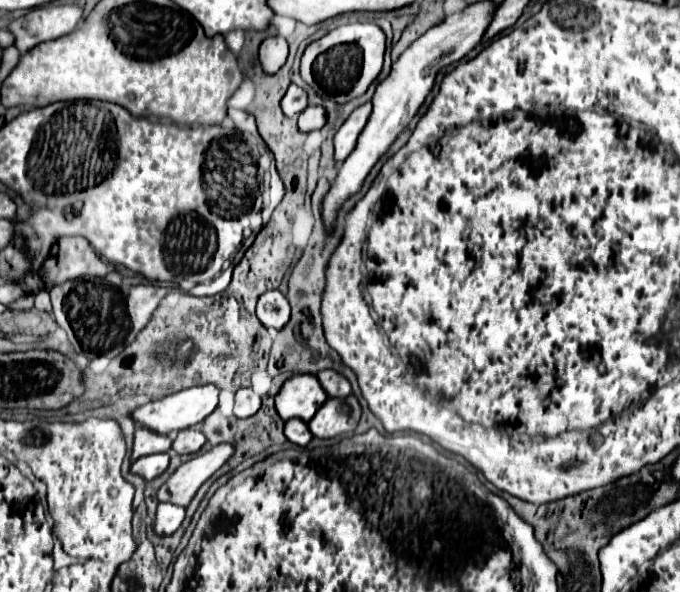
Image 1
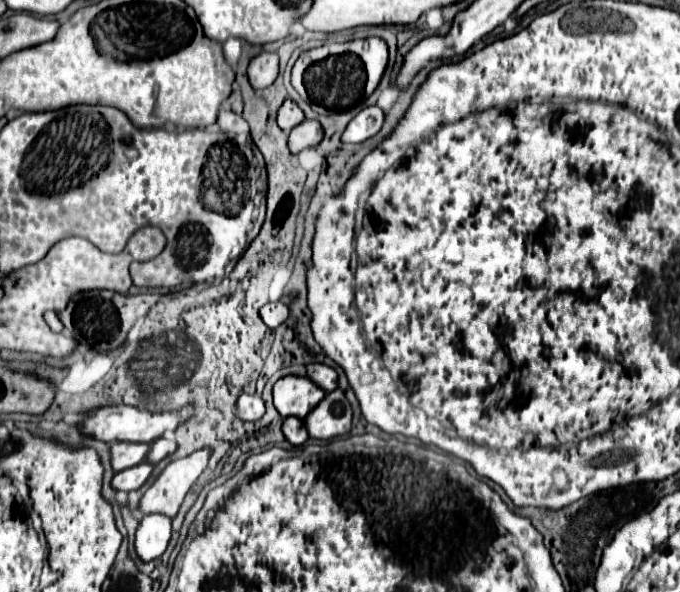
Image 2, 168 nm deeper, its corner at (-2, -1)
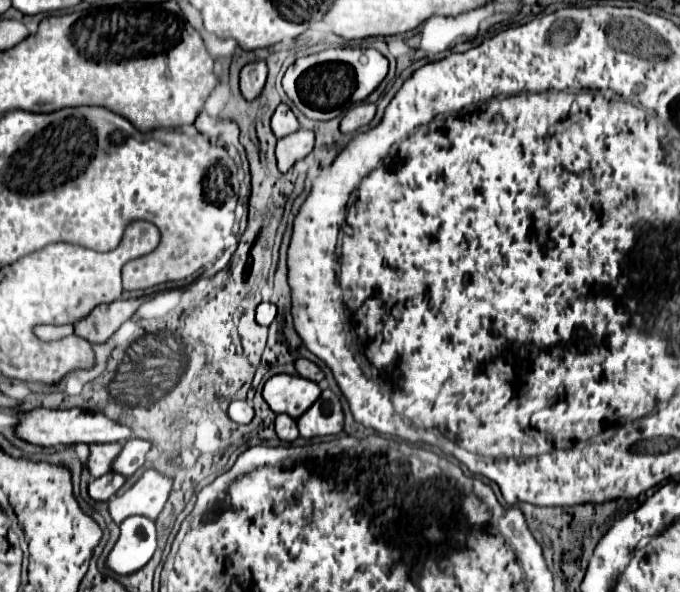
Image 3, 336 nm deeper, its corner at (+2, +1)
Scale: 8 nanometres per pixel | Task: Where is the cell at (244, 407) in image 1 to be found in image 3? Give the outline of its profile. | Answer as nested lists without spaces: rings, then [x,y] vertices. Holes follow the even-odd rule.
[[[232,401],[230,409],[228,409],[228,415],[236,423],[250,423],[252,417],[254,417],[254,409],[248,401]]]

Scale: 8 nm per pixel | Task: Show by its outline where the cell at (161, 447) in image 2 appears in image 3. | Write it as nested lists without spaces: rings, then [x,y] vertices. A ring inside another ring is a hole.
[[[128,439],[124,443],[124,449],[122,453],[116,457],[112,469],[116,473],[122,473],[126,477],[130,477],[132,473],[136,473],[142,465],[144,465],[144,459],[146,459],[146,453],[150,451],[152,443],[150,441],[144,441],[144,439]]]

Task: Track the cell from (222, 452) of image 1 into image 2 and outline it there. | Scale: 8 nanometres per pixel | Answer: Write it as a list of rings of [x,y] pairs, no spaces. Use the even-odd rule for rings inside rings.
[[[200,449],[184,459],[170,461],[164,471],[154,479],[148,491],[142,495],[138,503],[138,511],[144,515],[162,513],[166,517],[174,517],[182,505],[184,495],[190,491],[194,481],[208,465],[210,451]]]

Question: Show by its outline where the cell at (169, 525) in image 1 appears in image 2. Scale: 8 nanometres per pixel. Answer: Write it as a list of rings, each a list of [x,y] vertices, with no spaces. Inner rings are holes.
[[[146,515],[138,529],[136,529],[136,539],[134,539],[134,553],[142,563],[148,563],[152,559],[158,559],[170,541],[170,527],[172,519],[166,515]]]

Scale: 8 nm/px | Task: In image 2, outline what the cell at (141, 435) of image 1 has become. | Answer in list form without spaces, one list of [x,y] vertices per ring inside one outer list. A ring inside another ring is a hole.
[[[126,441],[114,443],[110,447],[110,463],[112,463],[114,473],[142,463],[148,449],[150,447],[146,443],[126,443]]]

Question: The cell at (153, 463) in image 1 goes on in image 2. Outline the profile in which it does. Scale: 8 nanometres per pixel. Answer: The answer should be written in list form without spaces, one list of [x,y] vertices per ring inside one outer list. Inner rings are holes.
[[[140,463],[140,465],[134,465],[130,469],[124,469],[120,473],[116,473],[112,477],[112,487],[116,491],[134,491],[138,489],[152,473],[152,465],[150,463]]]

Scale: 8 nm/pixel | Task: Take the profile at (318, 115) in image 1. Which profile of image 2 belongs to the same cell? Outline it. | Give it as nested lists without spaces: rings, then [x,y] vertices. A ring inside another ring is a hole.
[[[302,121],[298,127],[294,127],[290,131],[290,137],[288,137],[288,149],[290,153],[300,153],[302,149],[308,149],[308,147],[314,147],[322,141],[324,137],[324,131],[320,127],[318,121]]]

